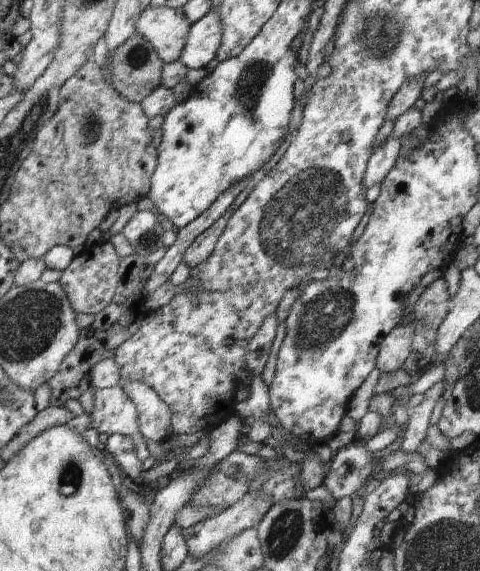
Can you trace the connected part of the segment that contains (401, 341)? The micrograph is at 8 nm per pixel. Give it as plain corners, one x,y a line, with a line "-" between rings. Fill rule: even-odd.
402,323
394,327
380,345
376,369
379,369
381,373
391,373
402,369
406,359
412,353
412,333
414,329
411,323

